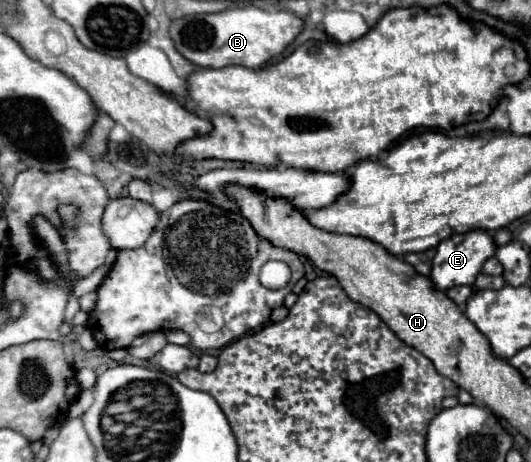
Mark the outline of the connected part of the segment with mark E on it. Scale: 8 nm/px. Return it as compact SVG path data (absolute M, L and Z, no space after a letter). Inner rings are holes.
M470 230L468 234L454 234L452 238L446 238L444 242L440 242L440 246L436 248L430 278L432 278L432 282L436 282L436 286L440 286L440 290L448 290L458 284L472 286L476 280L476 274L482 272L484 262L488 258L492 258L494 254L496 254L496 242L490 232Z

